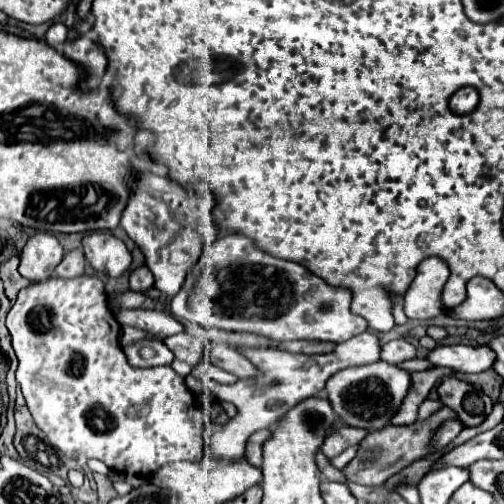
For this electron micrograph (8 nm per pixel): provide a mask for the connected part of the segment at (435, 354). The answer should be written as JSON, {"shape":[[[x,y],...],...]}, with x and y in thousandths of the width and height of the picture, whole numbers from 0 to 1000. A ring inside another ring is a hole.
{"shape":[[[865,687],[849,698],[845,714],[857,726],[881,726],[905,738],[937,742],[976,730],[984,702],[972,687]]]}

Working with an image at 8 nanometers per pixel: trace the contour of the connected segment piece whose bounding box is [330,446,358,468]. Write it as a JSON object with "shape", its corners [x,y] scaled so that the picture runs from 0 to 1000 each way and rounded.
{"shape":[[[698,885],[698,889],[687,889],[679,901],[671,901],[671,905],[663,905],[663,909],[655,909],[655,921],[663,925],[663,929],[683,929],[702,905],[706,905],[706,893],[710,893],[710,885]]]}

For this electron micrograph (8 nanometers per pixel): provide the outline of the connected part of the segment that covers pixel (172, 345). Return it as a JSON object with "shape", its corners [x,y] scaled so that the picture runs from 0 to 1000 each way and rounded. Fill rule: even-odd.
{"shape":[[[345,663],[329,671],[329,687],[345,698],[345,706],[353,714],[365,714],[381,726],[389,726],[393,718],[401,718],[401,702],[405,702],[405,679],[397,671],[385,671],[377,663]]]}

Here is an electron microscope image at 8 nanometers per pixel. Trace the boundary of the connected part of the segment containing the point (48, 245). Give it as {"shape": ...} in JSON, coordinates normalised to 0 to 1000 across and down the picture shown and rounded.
{"shape":[[[71,460],[44,492],[36,536],[60,560],[83,560],[107,544],[107,532],[119,524],[123,508],[127,496],[107,464]]]}

